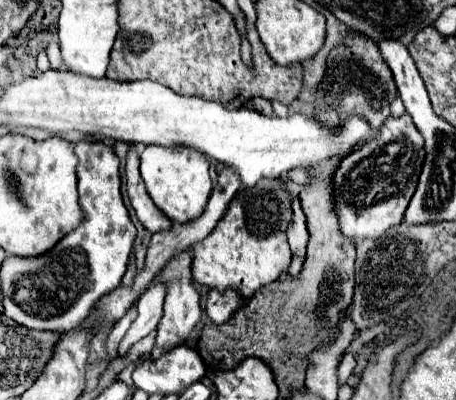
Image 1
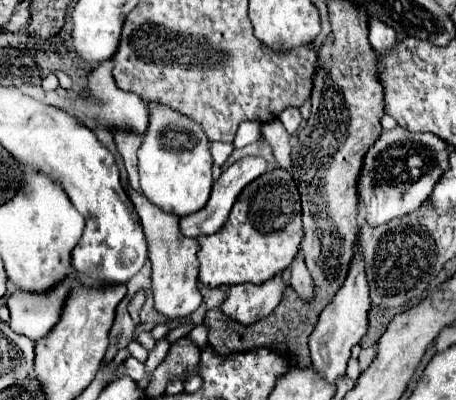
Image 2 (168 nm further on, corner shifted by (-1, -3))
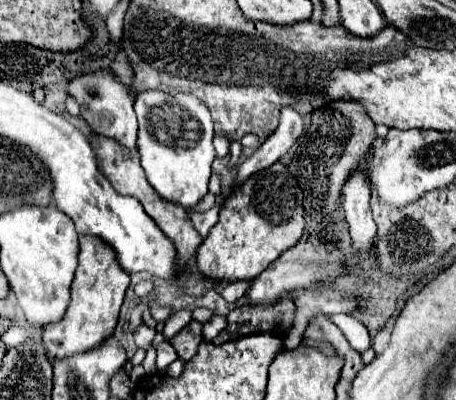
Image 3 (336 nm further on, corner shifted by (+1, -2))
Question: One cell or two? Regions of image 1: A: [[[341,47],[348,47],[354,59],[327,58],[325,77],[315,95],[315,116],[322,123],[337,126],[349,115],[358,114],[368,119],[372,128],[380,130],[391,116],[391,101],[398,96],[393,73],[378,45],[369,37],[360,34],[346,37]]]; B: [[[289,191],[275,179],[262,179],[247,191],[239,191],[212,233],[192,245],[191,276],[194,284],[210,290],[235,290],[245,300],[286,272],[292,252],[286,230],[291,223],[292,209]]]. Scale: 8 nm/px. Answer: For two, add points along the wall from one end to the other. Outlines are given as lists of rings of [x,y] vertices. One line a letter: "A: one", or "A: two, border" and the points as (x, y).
A: one
B: one

